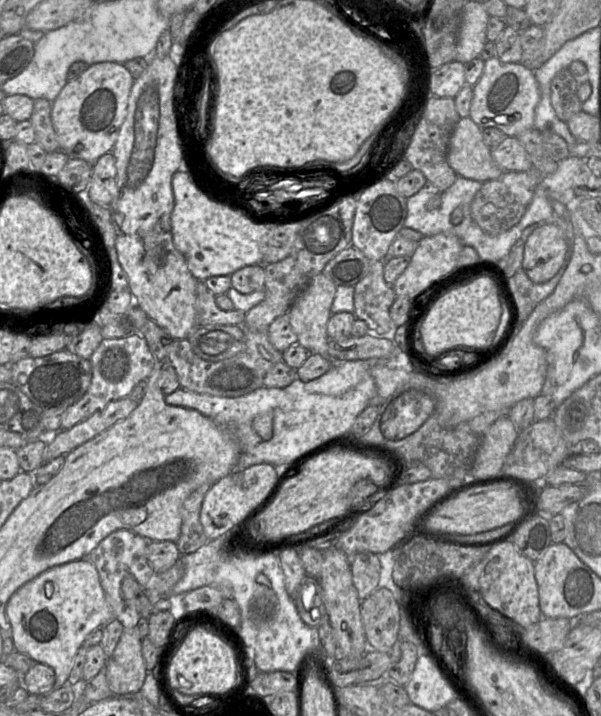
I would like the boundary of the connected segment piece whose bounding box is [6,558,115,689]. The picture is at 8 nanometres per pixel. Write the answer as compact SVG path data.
M88 558L53 566L26 582L9 599L6 605L6 615L12 626L15 650L28 655L35 662L51 666L55 672L54 689L67 683L74 658L86 636L115 618L101 586L98 570Z

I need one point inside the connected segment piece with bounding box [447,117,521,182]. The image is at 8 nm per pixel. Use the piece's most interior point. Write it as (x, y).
(468, 155)

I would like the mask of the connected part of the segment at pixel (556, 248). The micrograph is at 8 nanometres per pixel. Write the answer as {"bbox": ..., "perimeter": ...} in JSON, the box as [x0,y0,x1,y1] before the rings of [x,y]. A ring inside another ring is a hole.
{"bbox":[522,224,567,284],"perimeter":[[[553,224],[536,228],[528,237],[522,268],[535,284],[552,279],[561,268],[567,252],[563,231]]]}

